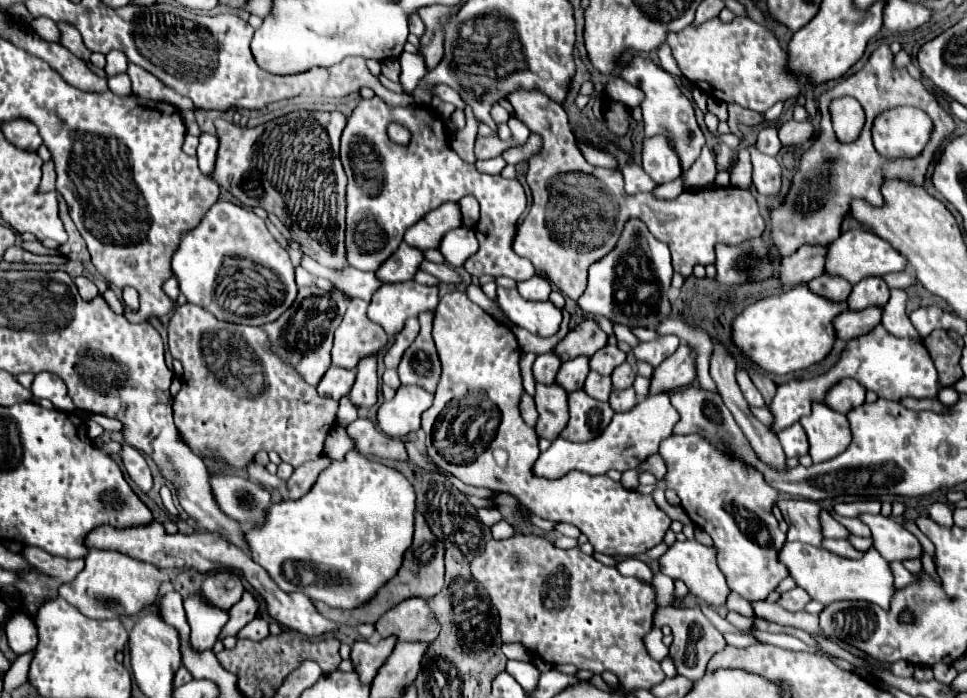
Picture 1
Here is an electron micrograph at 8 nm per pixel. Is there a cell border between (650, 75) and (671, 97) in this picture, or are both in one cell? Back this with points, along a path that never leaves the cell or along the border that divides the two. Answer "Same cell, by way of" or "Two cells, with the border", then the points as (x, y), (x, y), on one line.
Same cell, by way of (660, 87)

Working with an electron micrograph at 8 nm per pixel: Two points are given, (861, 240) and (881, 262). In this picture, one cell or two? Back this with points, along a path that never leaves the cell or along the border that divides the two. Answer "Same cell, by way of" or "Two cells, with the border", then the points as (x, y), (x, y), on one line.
Same cell, by way of (862, 264)

